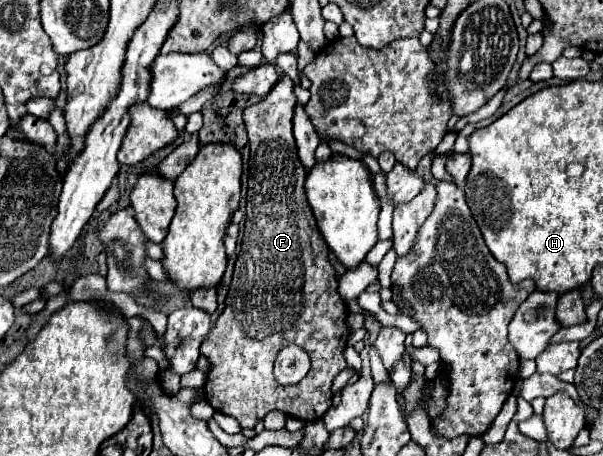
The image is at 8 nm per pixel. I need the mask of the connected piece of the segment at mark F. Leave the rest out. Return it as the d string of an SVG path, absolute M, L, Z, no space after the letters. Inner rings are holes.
M281 75L275 87L257 103L243 111L243 121L249 135L251 159L247 177L247 213L241 251L237 255L233 281L225 299L225 309L217 319L211 335L203 341L201 355L211 361L205 383L205 399L215 409L239 421L241 427L255 427L255 419L279 409L303 421L321 419L331 407L331 383L335 375L347 369L343 349L347 345L347 305L337 293L335 269L329 263L329 247L317 231L311 207L305 199L305 175L293 139L293 115L297 99L293 95L295 83ZM287 345L299 345L309 353L311 369L297 385L279 385L273 377L273 361Z

